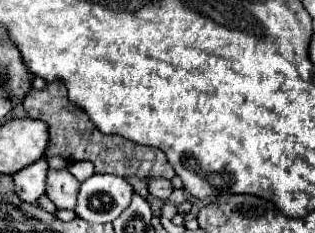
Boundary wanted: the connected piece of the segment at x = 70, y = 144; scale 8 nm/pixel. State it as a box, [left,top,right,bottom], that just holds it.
[23,80,175,180]

